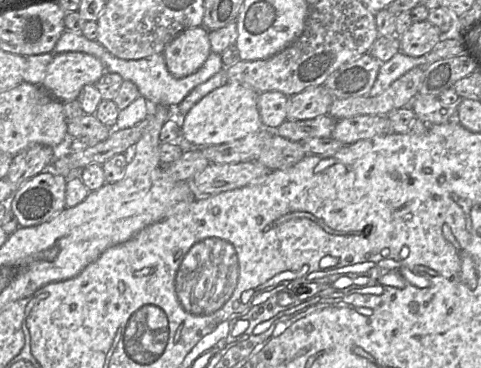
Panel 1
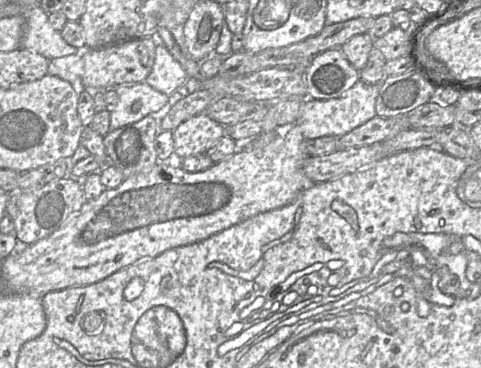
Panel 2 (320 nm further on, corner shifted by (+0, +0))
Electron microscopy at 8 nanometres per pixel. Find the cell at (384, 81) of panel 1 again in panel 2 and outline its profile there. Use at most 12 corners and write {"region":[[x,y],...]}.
{"region":[[382,81],[303,100],[305,139],[341,137],[376,114]]}

